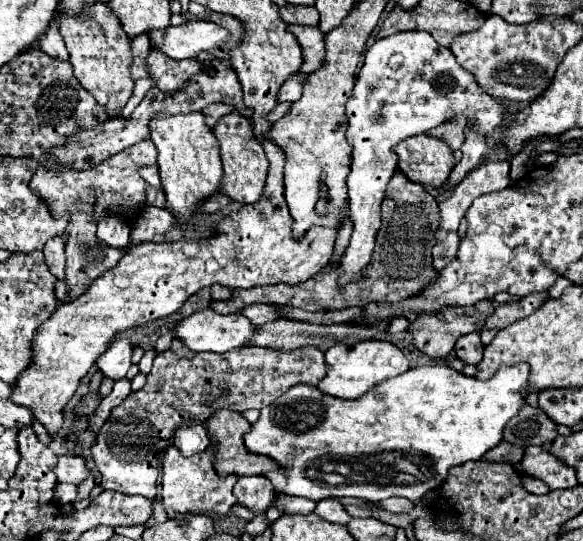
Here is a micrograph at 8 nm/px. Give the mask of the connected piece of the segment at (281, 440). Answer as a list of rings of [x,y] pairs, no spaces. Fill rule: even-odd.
[[[446,364],[420,366],[420,368],[410,368],[400,376],[382,380],[370,392],[354,400],[332,398],[314,386],[296,384],[278,400],[274,400],[270,406],[260,410],[260,418],[252,424],[252,430],[244,436],[244,446],[252,454],[262,454],[272,458],[282,468],[280,472],[264,474],[274,486],[275,497],[288,494],[288,496],[312,498],[318,502],[322,498],[352,496],[366,502],[380,502],[392,496],[402,496],[416,504],[426,492],[430,492],[432,488],[436,488],[436,484],[440,484],[440,480],[444,480],[444,472],[448,472],[448,468],[464,464],[468,460],[480,460],[484,452],[488,452],[498,442],[502,442],[500,436],[504,424],[512,416],[516,416],[516,412],[526,402],[520,396],[520,388],[528,382],[528,372],[530,368],[526,364],[500,366],[490,380],[482,382],[476,378],[468,378]],[[304,414],[314,414],[316,422],[308,424],[302,418]],[[410,454],[416,456],[414,472],[408,468],[412,464],[408,458]],[[386,456],[396,456],[396,460],[400,456],[402,458],[392,466],[388,466],[388,462],[382,462]],[[340,464],[348,466],[348,470],[338,472],[330,468]]]

